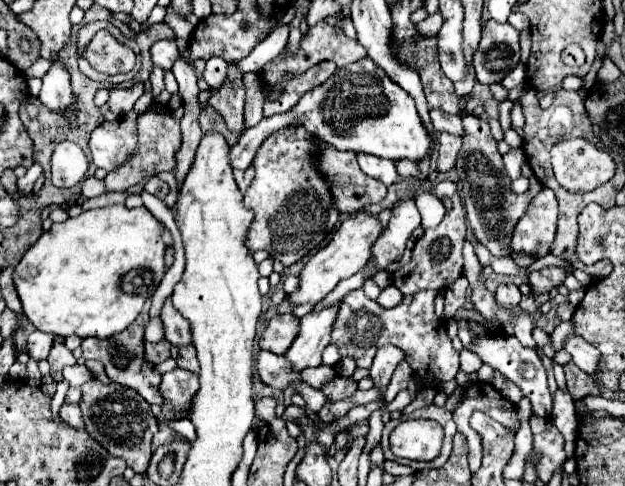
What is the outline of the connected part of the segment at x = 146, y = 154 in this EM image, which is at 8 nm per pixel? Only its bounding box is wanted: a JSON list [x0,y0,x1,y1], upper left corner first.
[105,109,181,193]

